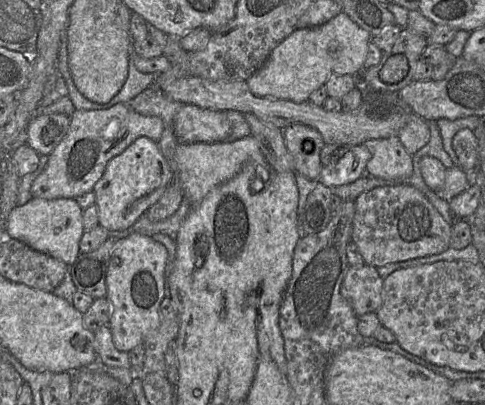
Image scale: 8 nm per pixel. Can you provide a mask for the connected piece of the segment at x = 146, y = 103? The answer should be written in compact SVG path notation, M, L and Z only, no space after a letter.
M156 86L144 89L130 100L129 105L142 115L157 116L172 127L175 114L183 103L165 97Z

